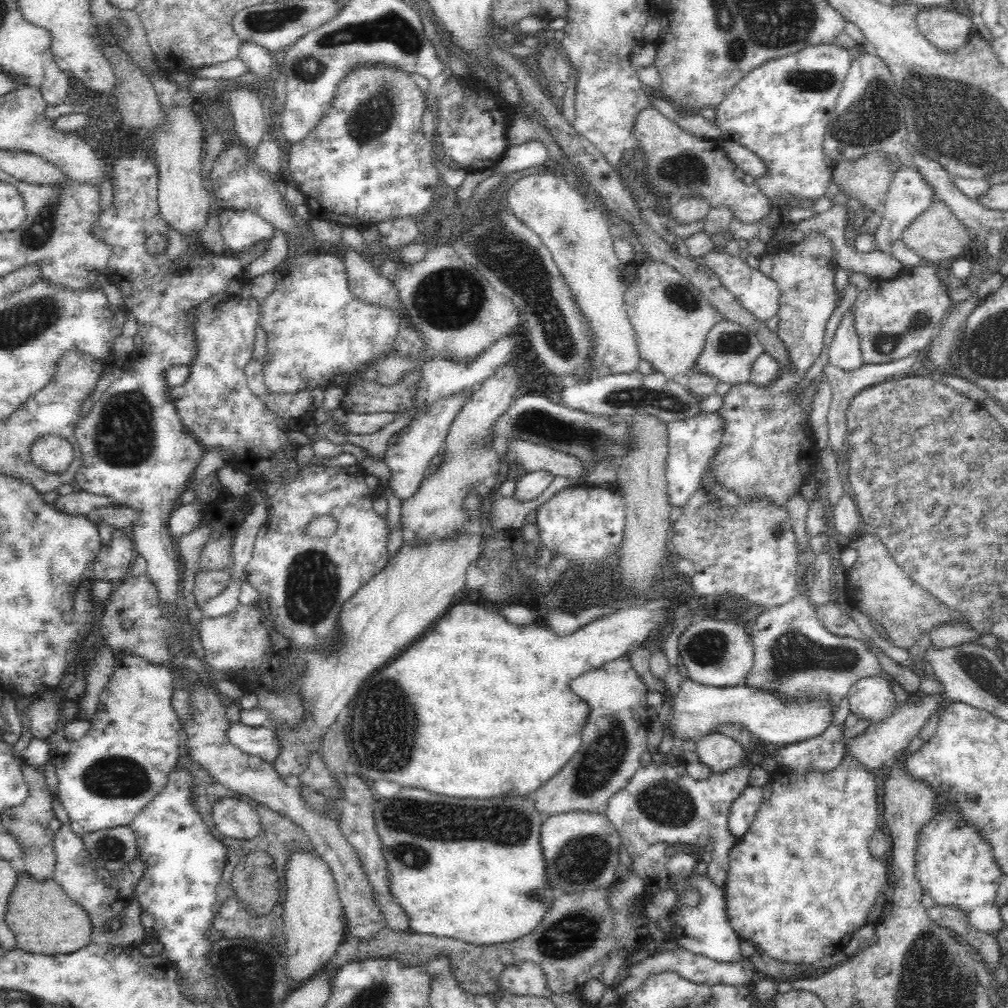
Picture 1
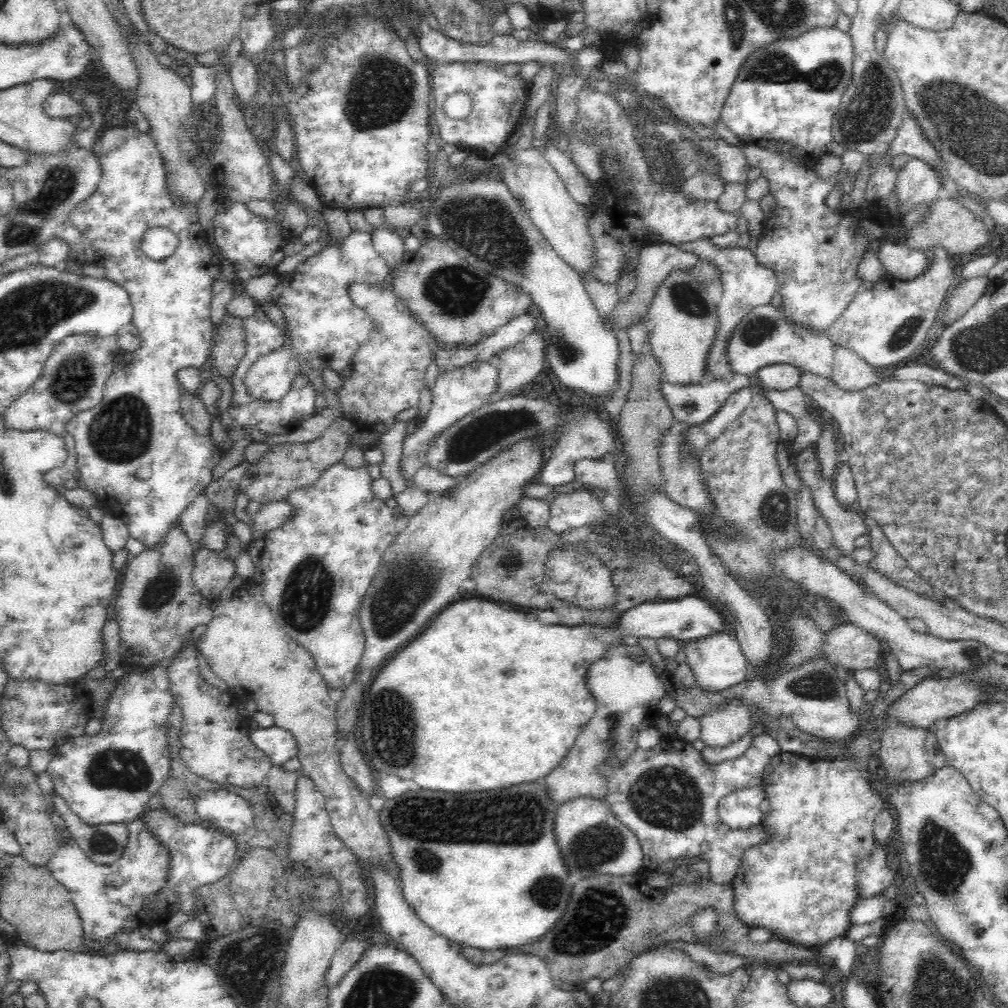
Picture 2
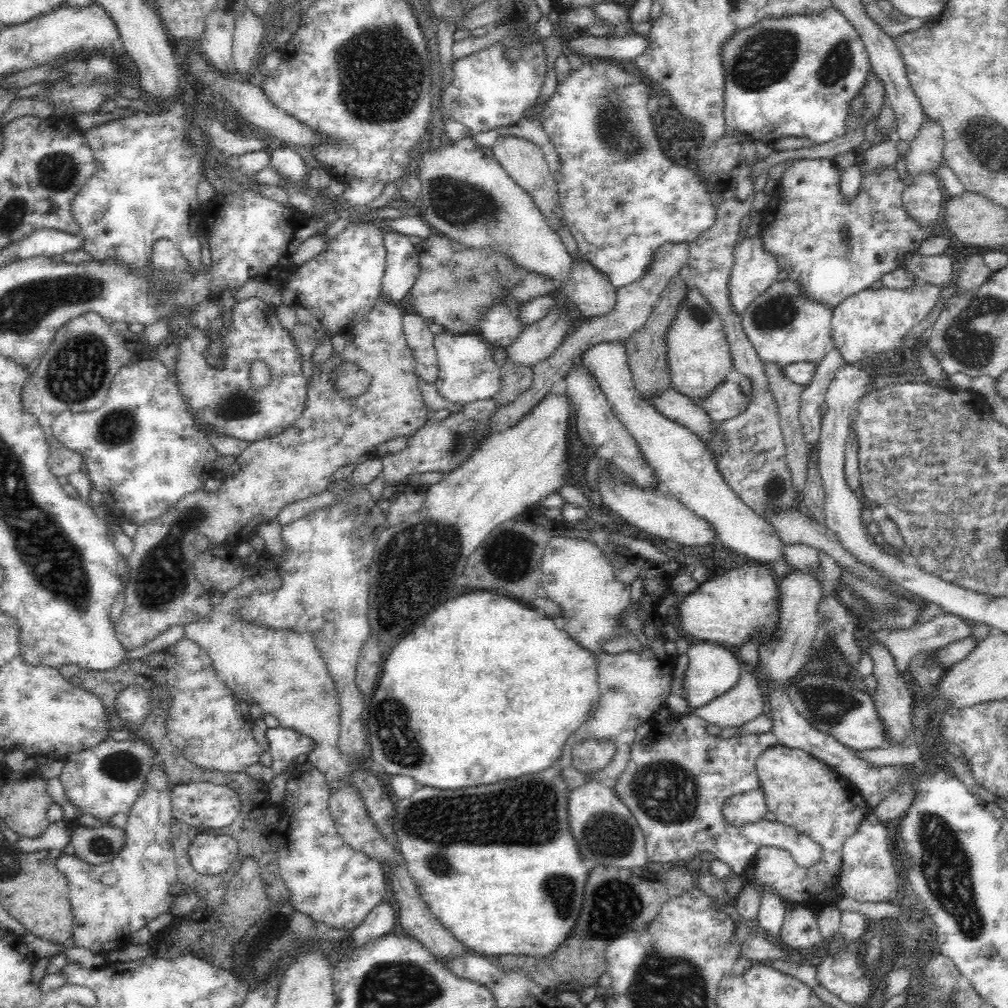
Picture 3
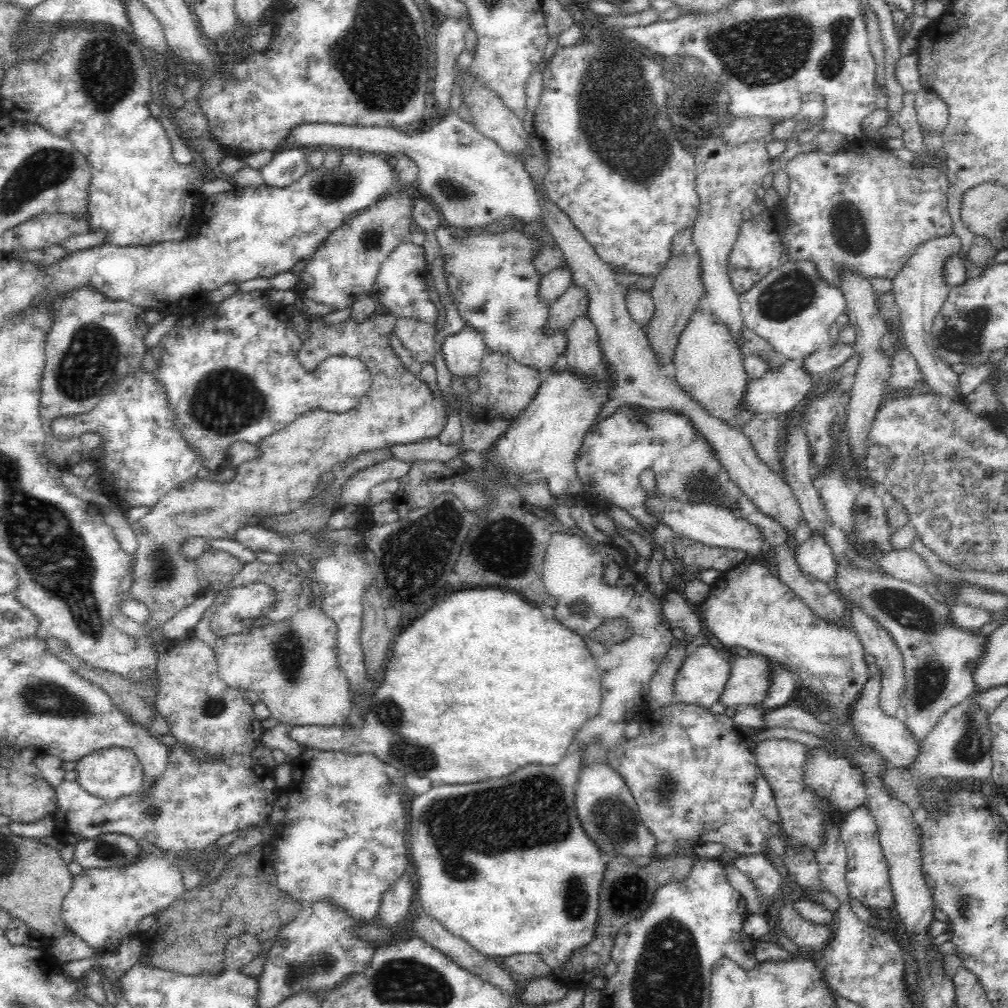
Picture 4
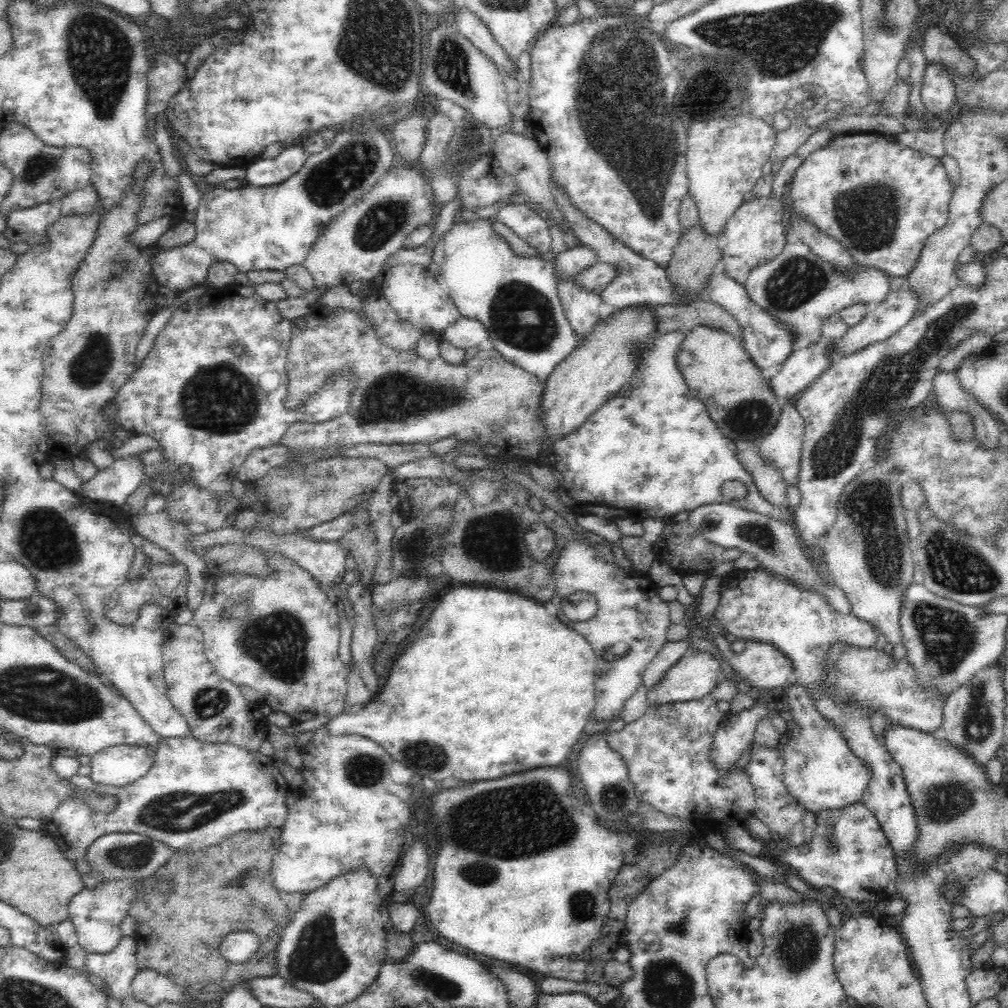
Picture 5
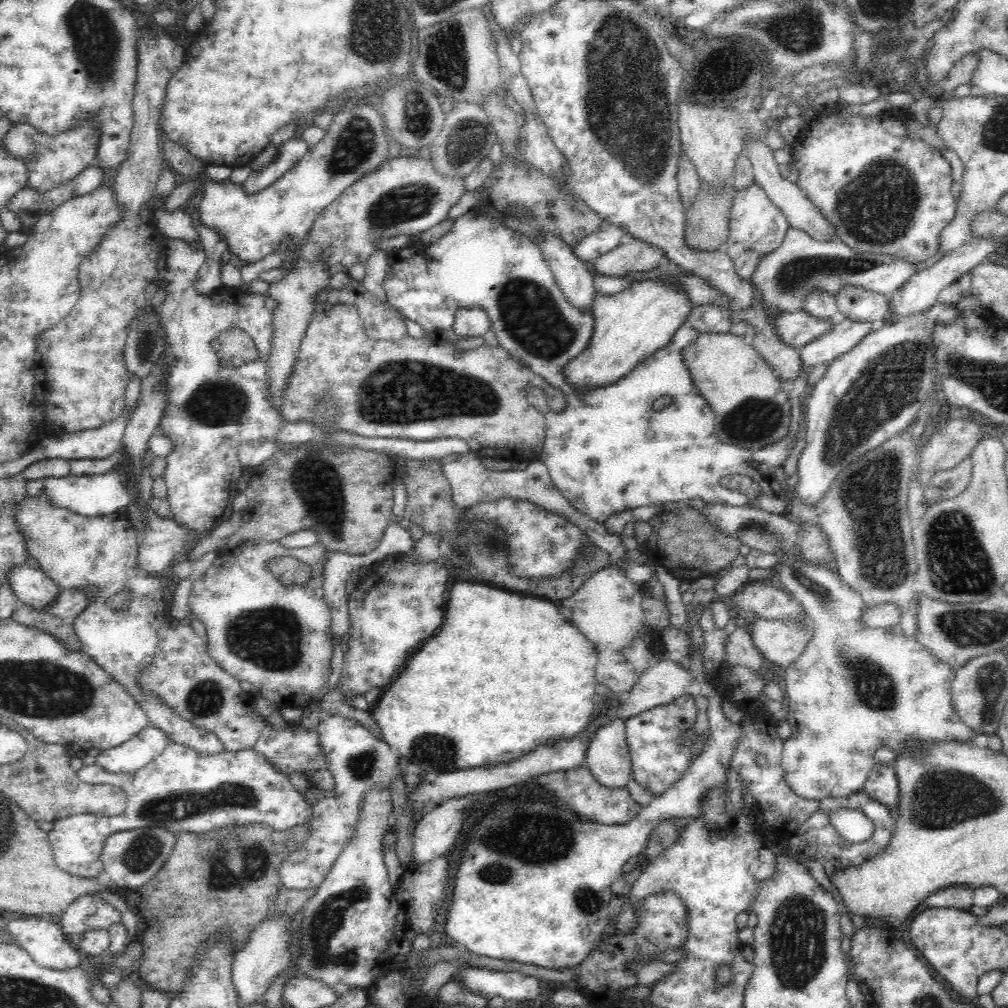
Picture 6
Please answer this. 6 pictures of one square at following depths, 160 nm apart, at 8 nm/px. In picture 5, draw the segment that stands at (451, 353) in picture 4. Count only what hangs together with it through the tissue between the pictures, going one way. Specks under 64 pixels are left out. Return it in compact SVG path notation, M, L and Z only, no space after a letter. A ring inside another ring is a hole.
M461 316L454 324L444 330L444 339L455 347L466 352L472 347L487 345L486 327L476 319Z

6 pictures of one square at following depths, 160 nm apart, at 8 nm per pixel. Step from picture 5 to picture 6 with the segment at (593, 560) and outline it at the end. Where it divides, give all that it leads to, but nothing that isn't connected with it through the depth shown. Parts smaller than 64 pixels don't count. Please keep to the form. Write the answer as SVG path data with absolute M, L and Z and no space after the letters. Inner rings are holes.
M608 565L591 574L586 578L581 586L569 597L560 602L560 606L570 611L570 620L578 630L594 645L597 652L597 664L595 666L595 677L597 683L606 686L614 695L624 696L632 690L632 685L636 684L632 672L630 672L630 662L623 655L623 650L638 636L641 635L641 628L648 627L644 620L644 610L642 600L648 595L645 583L635 583L630 581L623 570L615 565Z

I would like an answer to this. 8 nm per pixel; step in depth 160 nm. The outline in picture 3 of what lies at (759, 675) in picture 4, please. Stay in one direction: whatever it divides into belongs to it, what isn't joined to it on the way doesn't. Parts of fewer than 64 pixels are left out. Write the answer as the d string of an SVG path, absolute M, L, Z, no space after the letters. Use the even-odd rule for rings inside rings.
M742 671L735 688L702 707L689 710L687 715L698 716L707 725L716 725L722 730L739 729L766 713L765 707L766 698L755 671Z

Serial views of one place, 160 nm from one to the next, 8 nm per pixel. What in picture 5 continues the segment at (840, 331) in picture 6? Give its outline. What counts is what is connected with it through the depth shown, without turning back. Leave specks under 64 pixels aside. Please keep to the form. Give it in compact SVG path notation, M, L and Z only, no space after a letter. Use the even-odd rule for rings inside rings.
M821 340L810 348L794 348L778 373L768 380L770 391L782 403L797 399L830 363L831 356L827 354L827 346Z

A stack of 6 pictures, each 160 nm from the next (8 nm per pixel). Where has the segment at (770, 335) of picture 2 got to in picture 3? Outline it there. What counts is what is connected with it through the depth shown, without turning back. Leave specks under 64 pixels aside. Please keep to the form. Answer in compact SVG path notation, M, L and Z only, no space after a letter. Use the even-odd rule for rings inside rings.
M788 278L772 284L770 291L754 300L743 312L740 324L762 363L784 367L808 362L818 366L828 356L832 312L832 307L805 298L799 283Z

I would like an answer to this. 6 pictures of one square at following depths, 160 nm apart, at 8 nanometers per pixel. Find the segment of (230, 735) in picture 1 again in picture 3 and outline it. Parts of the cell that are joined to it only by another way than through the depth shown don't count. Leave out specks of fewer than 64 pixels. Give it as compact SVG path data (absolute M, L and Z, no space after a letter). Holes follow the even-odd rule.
M268 728L266 738L274 774L286 771L292 762L302 760L313 750L312 739L300 736L290 728Z

